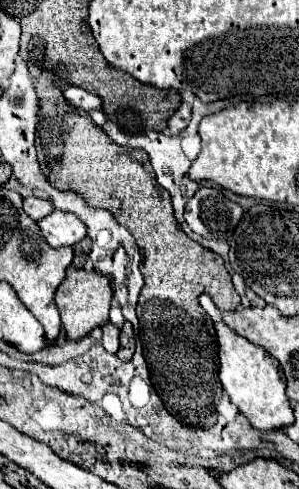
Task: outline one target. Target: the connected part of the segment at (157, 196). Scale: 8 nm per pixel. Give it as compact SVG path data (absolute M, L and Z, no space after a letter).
M53 73L49 77L35 77L33 85L41 107L35 149L43 173L55 187L79 191L93 207L111 211L137 239L141 249L145 285L139 295L137 317L143 333L143 353L147 355L151 383L157 395L181 423L209 427L209 423L215 421L215 405L223 387L217 377L215 329L199 307L197 297L209 293L221 311L237 309L241 299L233 289L223 259L183 233L173 215L171 199L167 191L157 185L151 161L143 149L117 145L91 117L81 115L65 99L63 87Z

